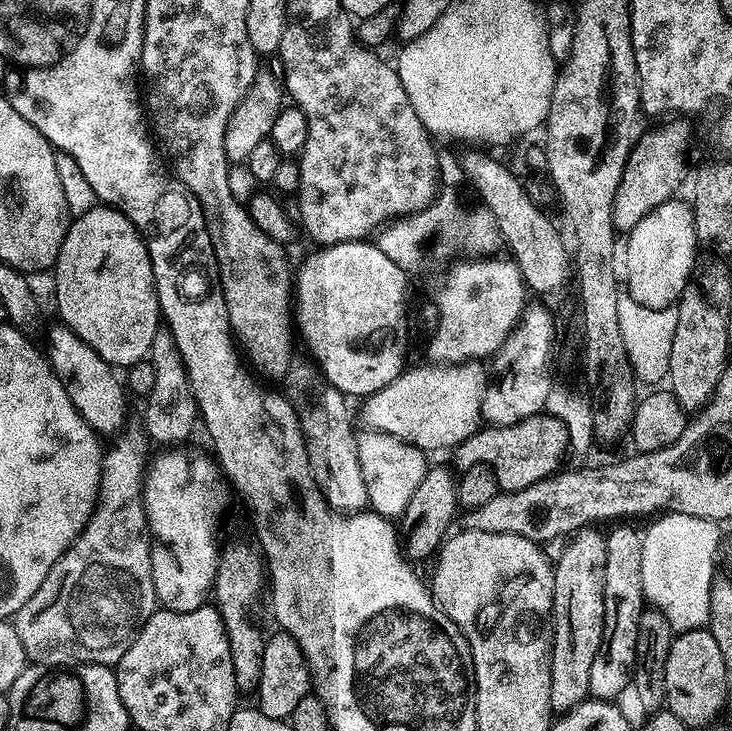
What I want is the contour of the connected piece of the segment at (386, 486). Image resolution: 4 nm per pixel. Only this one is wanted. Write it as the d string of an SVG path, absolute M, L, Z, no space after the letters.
M375 430L361 431L356 437L356 446L371 511L389 518L403 516L410 498L414 498L414 490L418 490L418 482L422 482L428 472L429 457L421 448L399 440L397 436Z

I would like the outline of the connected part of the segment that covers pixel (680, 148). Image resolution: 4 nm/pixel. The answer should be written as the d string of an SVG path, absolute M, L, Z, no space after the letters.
M672 118L665 128L648 131L637 140L632 153L623 161L622 182L616 191L612 203L612 227L621 233L632 231L650 210L662 206L673 199L684 180L684 171L688 168L688 147L692 144L692 128L687 119Z

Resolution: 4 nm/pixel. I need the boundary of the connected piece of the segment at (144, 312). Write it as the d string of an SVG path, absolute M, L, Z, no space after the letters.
M97 206L69 223L62 250L56 259L54 275L59 319L70 330L74 330L74 334L78 334L82 342L89 344L107 364L121 364L121 369L126 370L134 362L149 355L151 342L156 332L162 328L152 263L140 231L117 208Z

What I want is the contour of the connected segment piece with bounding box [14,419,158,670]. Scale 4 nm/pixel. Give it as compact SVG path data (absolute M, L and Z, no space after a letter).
M129 419L122 431L104 454L100 471L100 498L88 525L80 537L69 546L62 558L54 562L46 582L34 590L30 602L16 611L14 623L18 638L26 650L29 661L36 666L59 670L77 664L107 664L115 666L130 650L134 638L158 610L158 601L152 581L152 544L148 531L148 516L144 513L144 473L149 463L148 432L139 419Z

